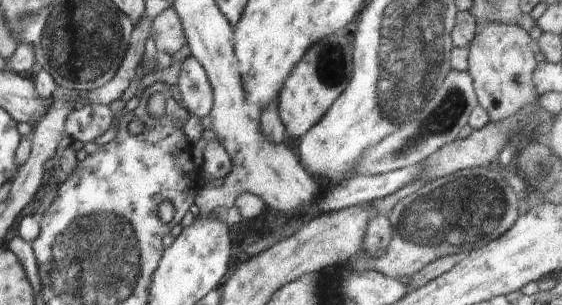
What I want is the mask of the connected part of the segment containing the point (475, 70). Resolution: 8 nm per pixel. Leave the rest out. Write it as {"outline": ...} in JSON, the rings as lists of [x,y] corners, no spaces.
{"outline":[[[490,21],[475,33],[475,36],[469,43],[468,51],[466,72],[472,78],[478,105],[486,110],[492,122],[499,122],[513,116],[521,107],[536,103],[538,95],[532,76],[538,62],[534,58],[536,52],[534,41],[532,41],[525,29],[504,21]]]}

